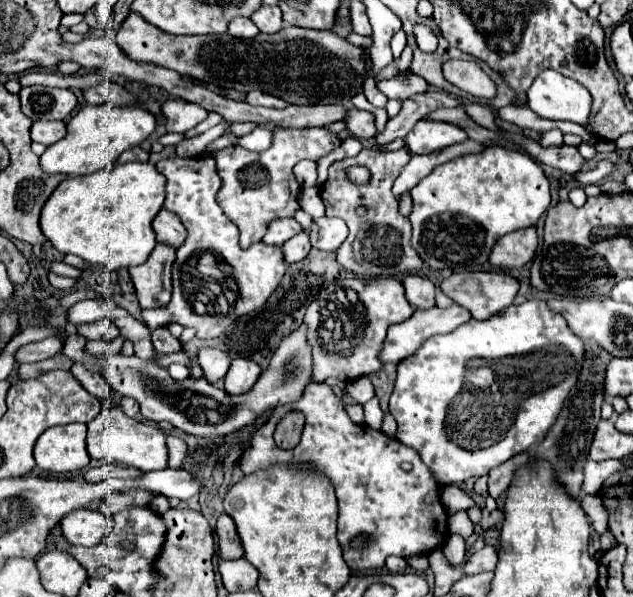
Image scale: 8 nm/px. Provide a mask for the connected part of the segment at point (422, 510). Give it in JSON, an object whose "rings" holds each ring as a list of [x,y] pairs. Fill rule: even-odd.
{"rings":[[[311,383],[297,403],[277,407],[269,421],[251,437],[251,447],[241,455],[241,469],[249,475],[271,463],[299,461],[315,463],[329,475],[335,487],[339,501],[337,539],[345,563],[351,569],[377,569],[385,565],[385,557],[389,555],[409,557],[415,553],[431,553],[445,543],[449,535],[447,513],[439,501],[439,487],[419,455],[377,429],[355,425],[345,411],[345,403],[335,397],[327,383]],[[291,411],[301,411],[305,415],[301,441],[293,449],[279,449],[273,441],[273,431]],[[405,461],[413,465],[409,471],[401,467]],[[359,533],[369,535],[371,543],[365,549],[355,551],[349,547],[349,539]]]}

